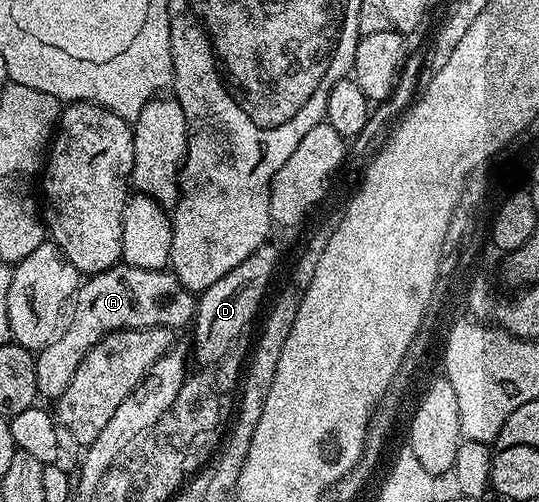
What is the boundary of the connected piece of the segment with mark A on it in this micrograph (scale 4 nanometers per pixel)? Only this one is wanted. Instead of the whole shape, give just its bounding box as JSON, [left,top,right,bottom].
[36,263,196,403]

